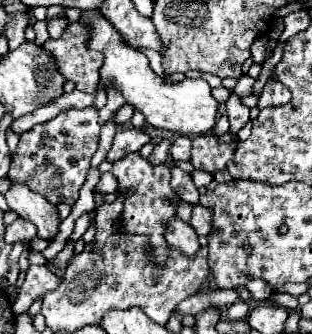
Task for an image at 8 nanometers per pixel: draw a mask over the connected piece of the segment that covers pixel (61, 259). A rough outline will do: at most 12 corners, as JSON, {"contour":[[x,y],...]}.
{"contour":[[68,240],[65,248],[48,261],[66,269],[74,253],[75,242]]}

